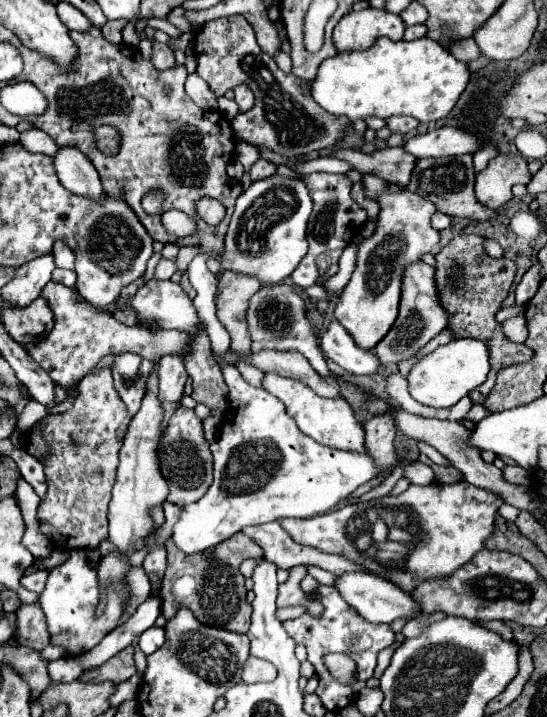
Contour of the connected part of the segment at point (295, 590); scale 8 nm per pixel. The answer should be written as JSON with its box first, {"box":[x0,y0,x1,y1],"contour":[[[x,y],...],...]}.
{"box":[276,568,322,614],"contour":[[[292,568],[292,570],[290,570],[288,580],[278,586],[278,600],[276,600],[278,606],[304,604],[304,606],[308,606],[308,610],[310,610],[312,614],[320,614],[320,612],[322,612],[320,604],[310,602],[310,600],[308,600],[308,594],[304,594],[302,588],[300,588],[300,580],[302,580],[306,574],[308,574],[306,568]]]}

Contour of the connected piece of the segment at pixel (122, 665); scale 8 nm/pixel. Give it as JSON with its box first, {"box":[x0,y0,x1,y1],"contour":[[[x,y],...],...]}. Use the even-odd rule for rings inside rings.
{"box":[80,646,136,684],"contour":[[[126,646],[122,652],[118,652],[116,656],[112,656],[106,664],[88,670],[80,676],[80,682],[112,682],[112,684],[120,684],[126,682],[128,678],[132,678],[136,674],[136,666],[134,666],[134,648]]]}

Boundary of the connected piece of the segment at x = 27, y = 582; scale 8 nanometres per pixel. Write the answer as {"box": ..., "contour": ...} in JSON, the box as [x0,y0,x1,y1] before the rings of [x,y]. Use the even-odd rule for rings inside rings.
{"box":[20,570,48,594],"contour":[[[38,570],[38,572],[32,572],[32,574],[22,576],[22,578],[20,578],[20,584],[22,584],[26,590],[32,590],[32,592],[40,594],[40,592],[44,590],[46,576],[48,576],[48,572],[46,572],[46,570]]]}

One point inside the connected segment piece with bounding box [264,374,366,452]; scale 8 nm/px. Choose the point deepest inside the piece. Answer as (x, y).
(332, 422)

